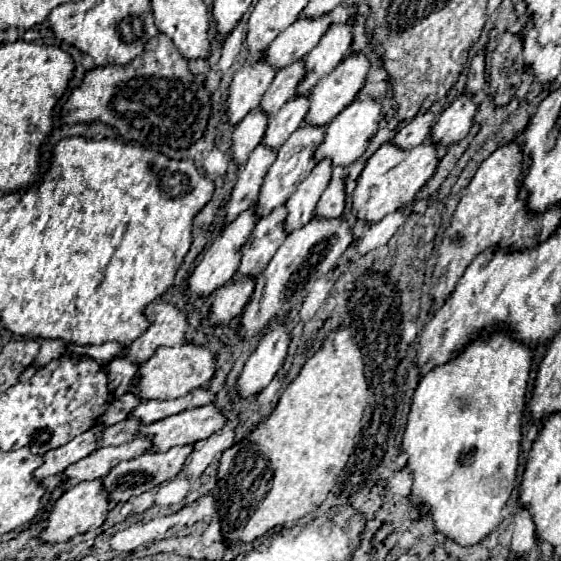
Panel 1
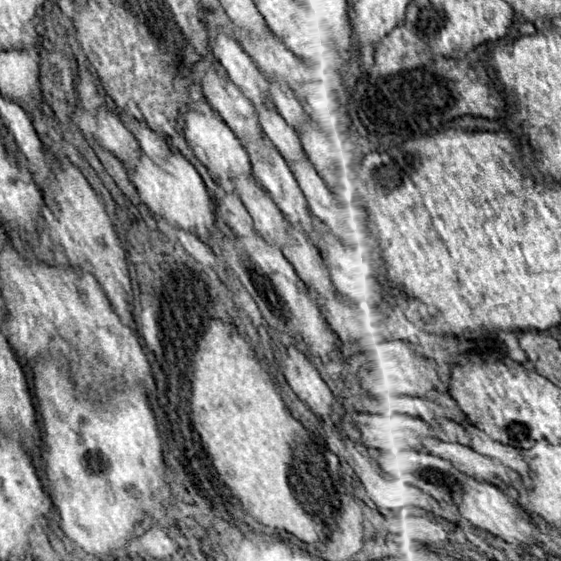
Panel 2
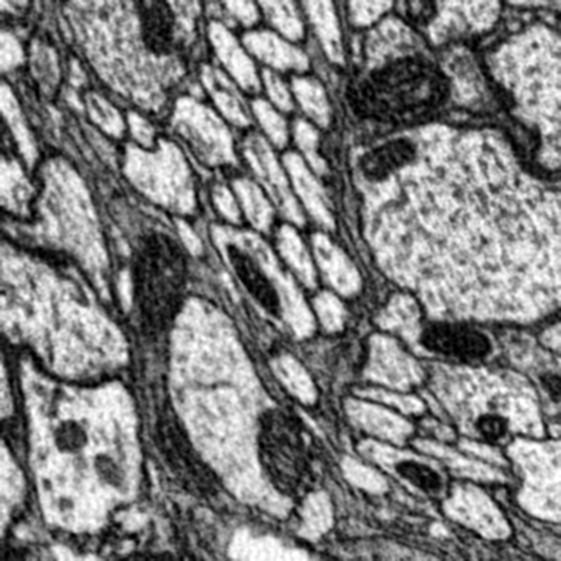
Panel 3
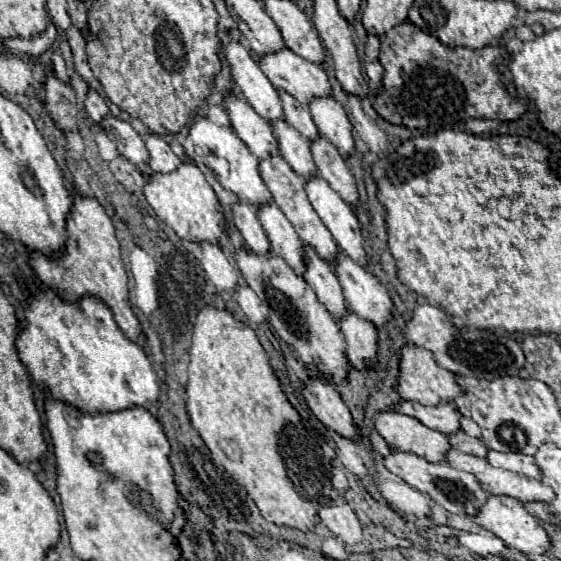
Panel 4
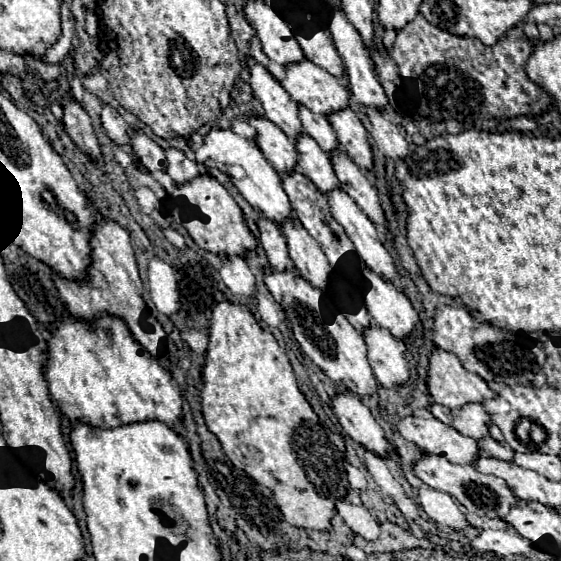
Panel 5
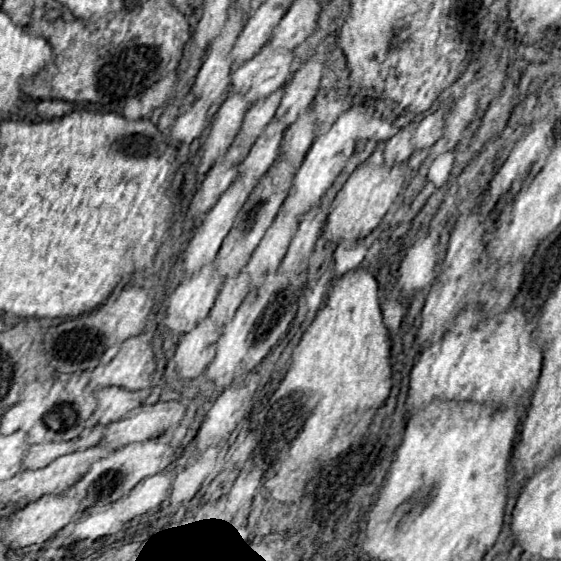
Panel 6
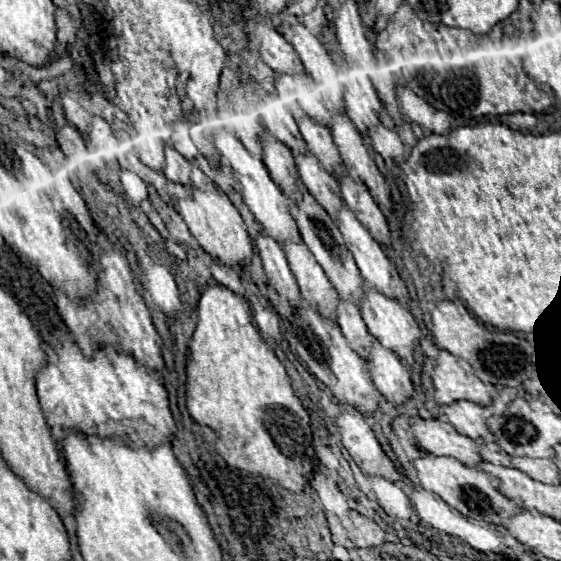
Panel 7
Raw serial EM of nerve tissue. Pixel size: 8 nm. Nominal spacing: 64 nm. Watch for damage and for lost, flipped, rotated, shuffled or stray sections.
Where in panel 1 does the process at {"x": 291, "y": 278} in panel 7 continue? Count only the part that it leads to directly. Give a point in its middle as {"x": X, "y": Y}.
{"x": 331, "y": 204}

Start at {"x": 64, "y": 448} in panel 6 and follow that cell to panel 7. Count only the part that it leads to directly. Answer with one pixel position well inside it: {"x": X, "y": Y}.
{"x": 545, "y": 471}

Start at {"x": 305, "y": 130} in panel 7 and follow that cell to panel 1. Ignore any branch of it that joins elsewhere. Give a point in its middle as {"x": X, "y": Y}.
{"x": 284, "y": 86}

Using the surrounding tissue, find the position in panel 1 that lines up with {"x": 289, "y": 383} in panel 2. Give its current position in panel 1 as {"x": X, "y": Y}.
{"x": 272, "y": 378}

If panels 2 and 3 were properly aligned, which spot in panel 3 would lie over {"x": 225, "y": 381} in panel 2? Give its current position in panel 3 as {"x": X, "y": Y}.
{"x": 201, "y": 358}

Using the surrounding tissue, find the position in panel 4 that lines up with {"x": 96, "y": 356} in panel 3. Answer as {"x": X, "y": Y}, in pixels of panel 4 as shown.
{"x": 119, "y": 377}

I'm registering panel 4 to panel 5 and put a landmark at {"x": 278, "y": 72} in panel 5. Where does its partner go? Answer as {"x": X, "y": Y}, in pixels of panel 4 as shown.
{"x": 266, "y": 68}

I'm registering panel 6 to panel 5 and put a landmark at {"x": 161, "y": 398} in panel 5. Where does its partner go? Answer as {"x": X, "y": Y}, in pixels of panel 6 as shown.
{"x": 430, "y": 372}

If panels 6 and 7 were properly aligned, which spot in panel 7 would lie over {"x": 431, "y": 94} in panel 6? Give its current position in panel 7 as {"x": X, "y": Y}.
{"x": 134, "y": 116}

